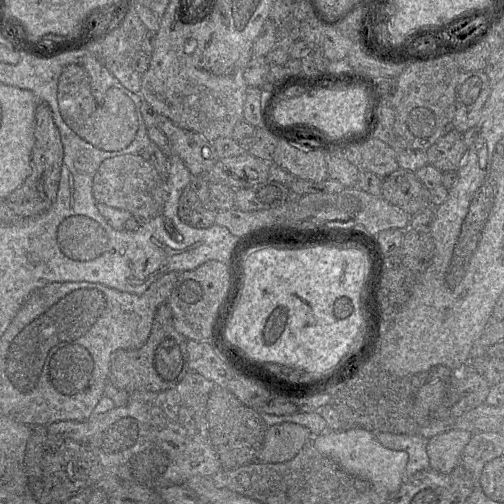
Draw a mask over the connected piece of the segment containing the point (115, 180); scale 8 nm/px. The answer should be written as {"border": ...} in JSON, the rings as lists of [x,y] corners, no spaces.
{"border":[[[125,154],[105,159],[93,178],[92,193],[96,202],[128,211],[140,219],[153,219],[161,215],[166,202],[166,179],[162,178],[153,165],[138,154]]]}

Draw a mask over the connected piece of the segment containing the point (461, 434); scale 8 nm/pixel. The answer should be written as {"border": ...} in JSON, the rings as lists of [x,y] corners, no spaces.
{"border":[[[450,430],[428,440],[429,468],[440,473],[451,473],[461,464],[461,453],[472,433],[465,430]]]}

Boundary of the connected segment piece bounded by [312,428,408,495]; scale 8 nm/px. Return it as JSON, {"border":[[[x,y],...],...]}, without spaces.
{"border":[[[365,428],[328,430],[312,437],[316,450],[333,459],[347,473],[381,485],[390,495],[396,493],[405,481],[408,454],[384,447],[375,434]]]}

